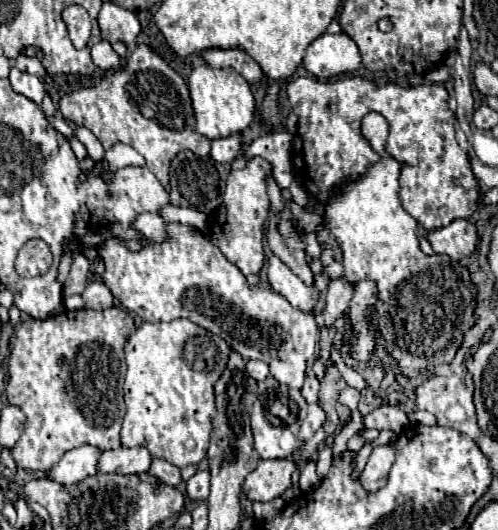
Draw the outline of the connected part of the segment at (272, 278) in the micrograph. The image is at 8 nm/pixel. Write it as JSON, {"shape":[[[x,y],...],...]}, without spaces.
{"shape":[[[271,258],[269,260],[269,268],[267,268],[267,278],[269,278],[269,284],[271,288],[285,296],[287,302],[299,310],[305,310],[305,312],[311,312],[315,310],[315,304],[317,304],[317,296],[320,293],[325,292],[328,288],[326,276],[321,274],[315,275],[313,278],[313,284],[305,284],[297,274],[291,272],[289,266],[285,266],[279,258]]]}

